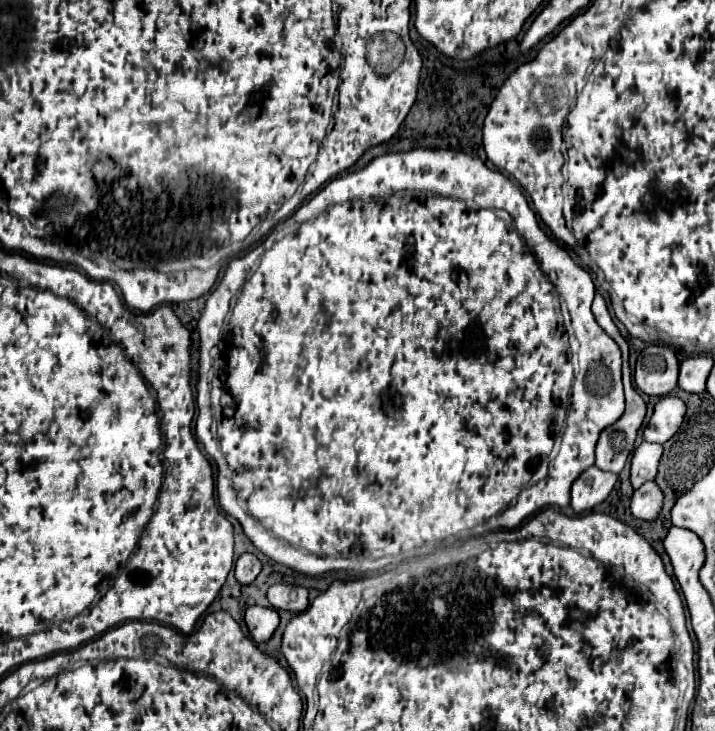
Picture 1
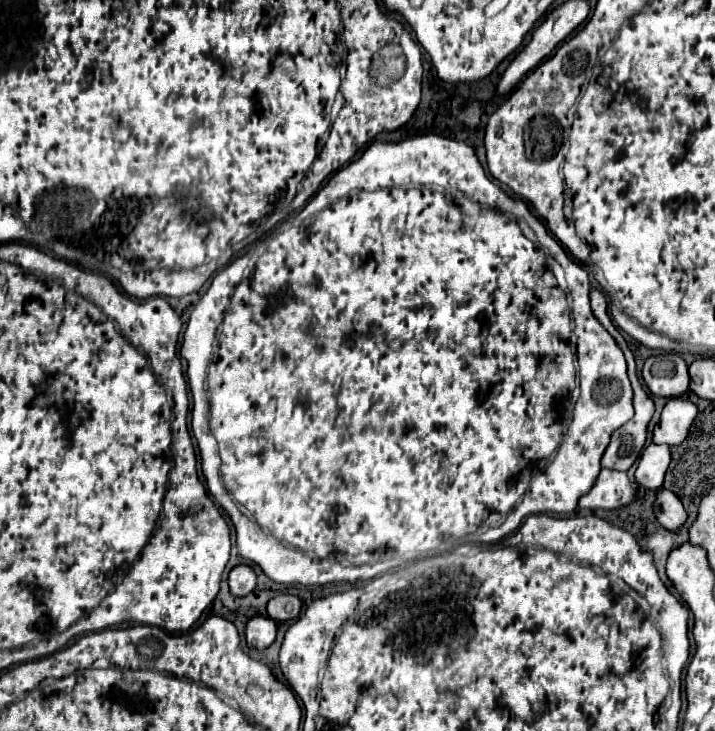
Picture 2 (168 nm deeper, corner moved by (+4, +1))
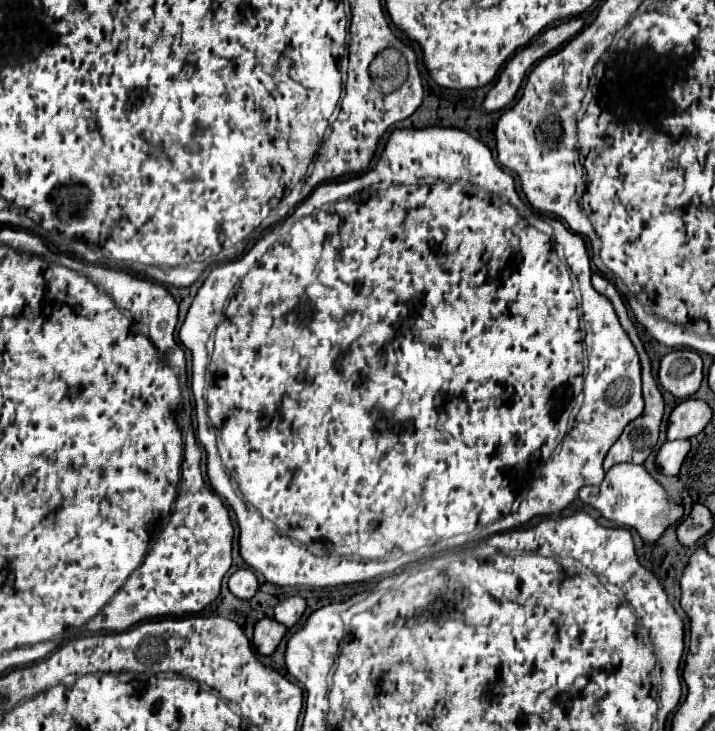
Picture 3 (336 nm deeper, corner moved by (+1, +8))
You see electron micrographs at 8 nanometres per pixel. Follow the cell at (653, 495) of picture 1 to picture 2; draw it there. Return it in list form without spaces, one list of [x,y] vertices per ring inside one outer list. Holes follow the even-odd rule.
[[[666,488],[656,490],[656,500],[652,504],[652,510],[656,514],[656,520],[668,530],[678,530],[686,520],[682,502],[676,498],[676,494],[672,494]]]

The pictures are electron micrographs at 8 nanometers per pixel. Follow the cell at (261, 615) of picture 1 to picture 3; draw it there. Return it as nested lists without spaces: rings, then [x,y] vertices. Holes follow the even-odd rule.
[[[261,619],[255,625],[255,641],[253,641],[255,649],[261,655],[271,655],[281,643],[281,639],[285,637],[285,633],[287,633],[287,627],[283,627],[275,619]]]

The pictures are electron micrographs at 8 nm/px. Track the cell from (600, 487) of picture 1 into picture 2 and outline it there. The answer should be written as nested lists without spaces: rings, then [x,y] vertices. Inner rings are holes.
[[[602,468],[594,486],[578,500],[578,508],[588,510],[614,510],[628,504],[634,498],[634,488],[628,482],[626,472]]]

